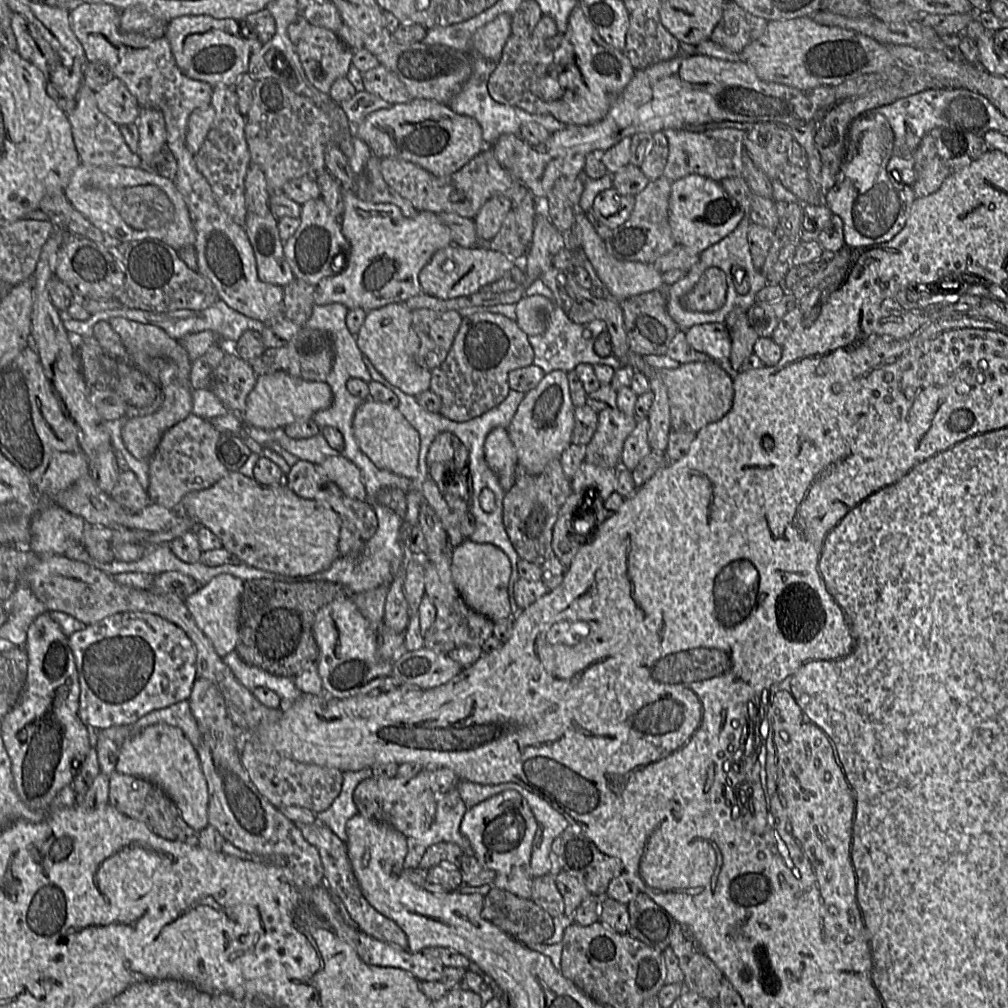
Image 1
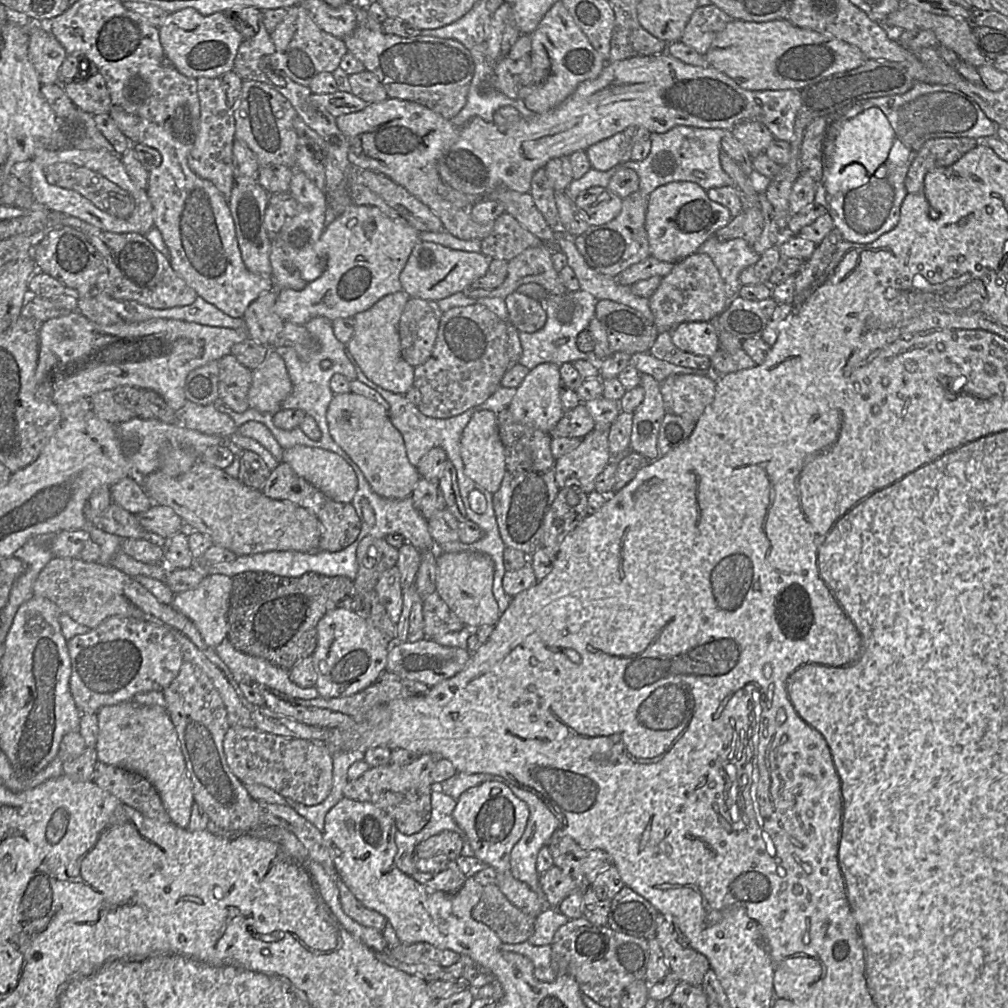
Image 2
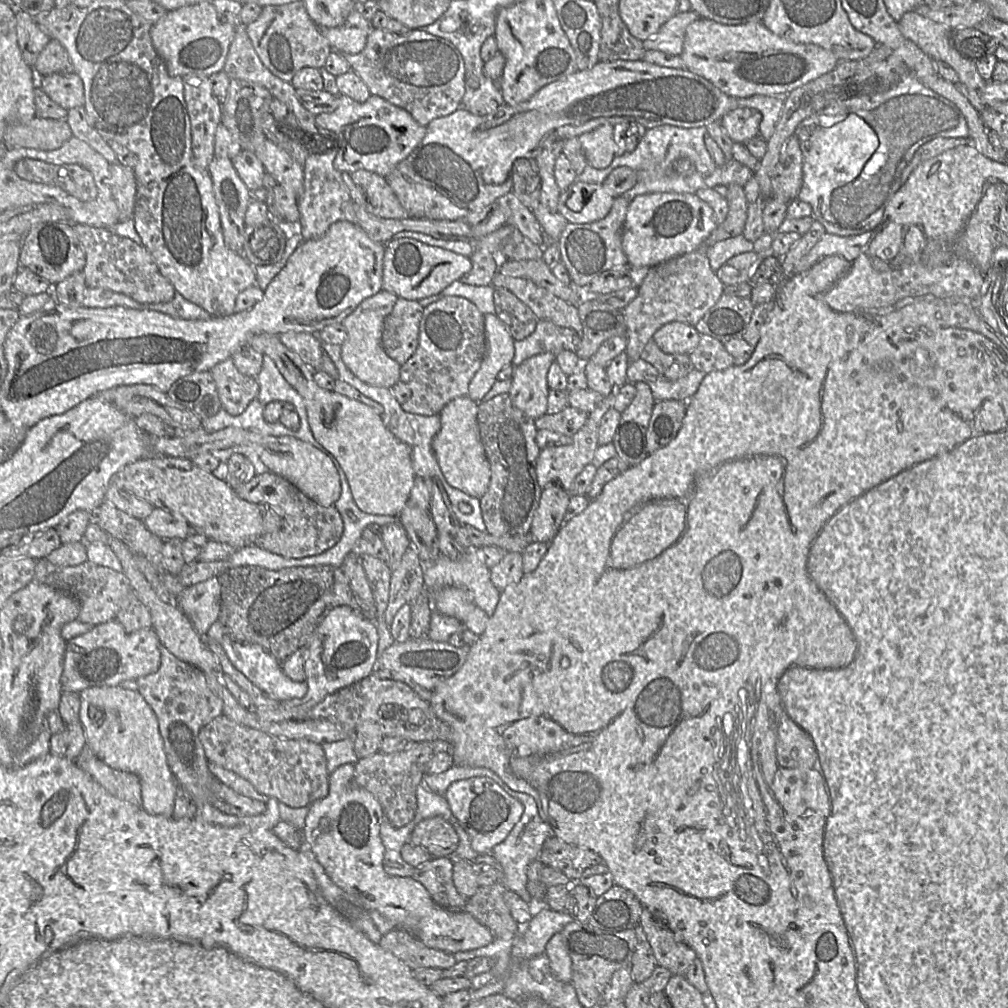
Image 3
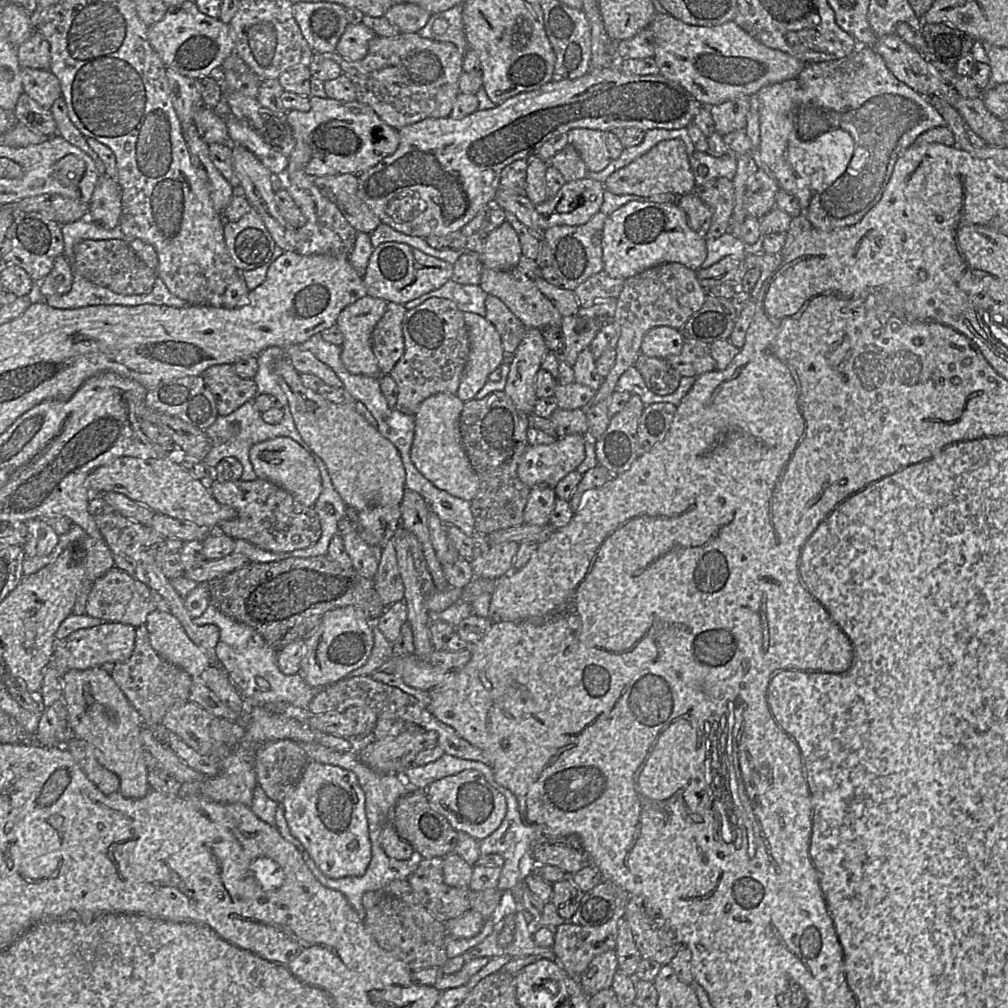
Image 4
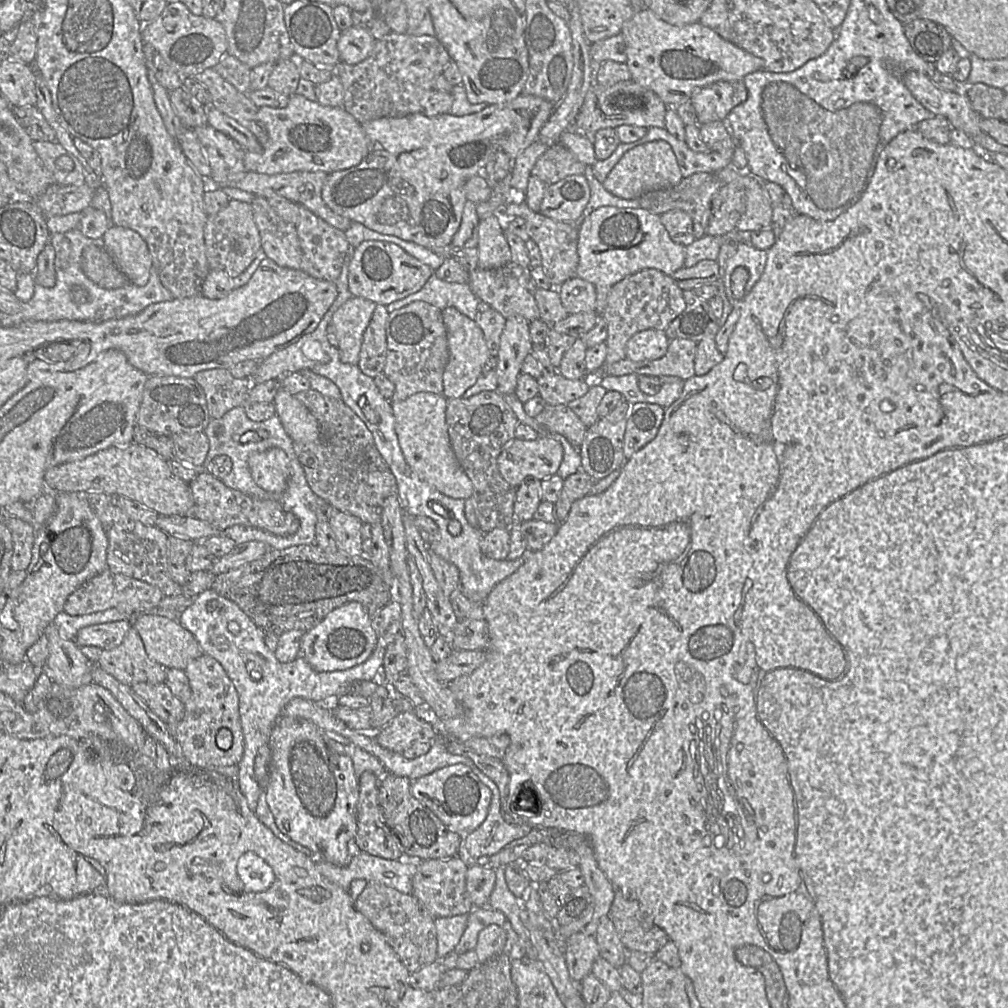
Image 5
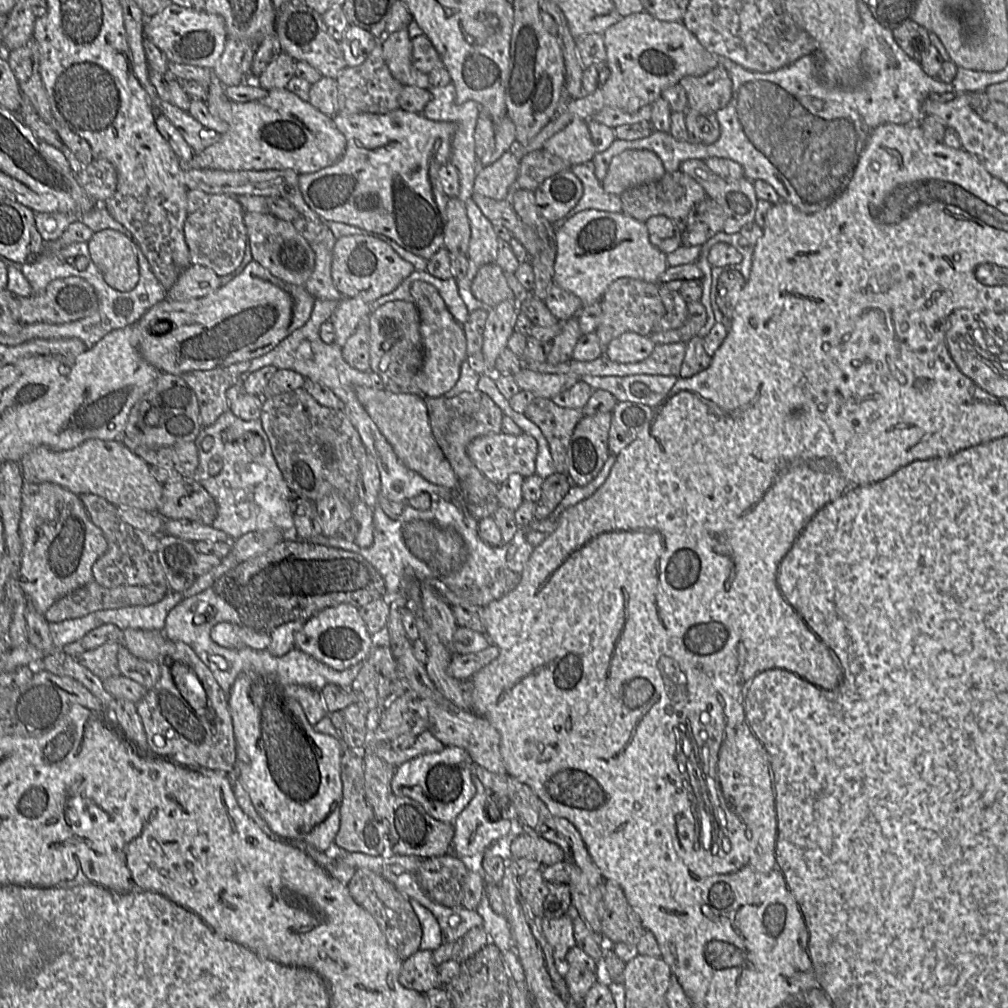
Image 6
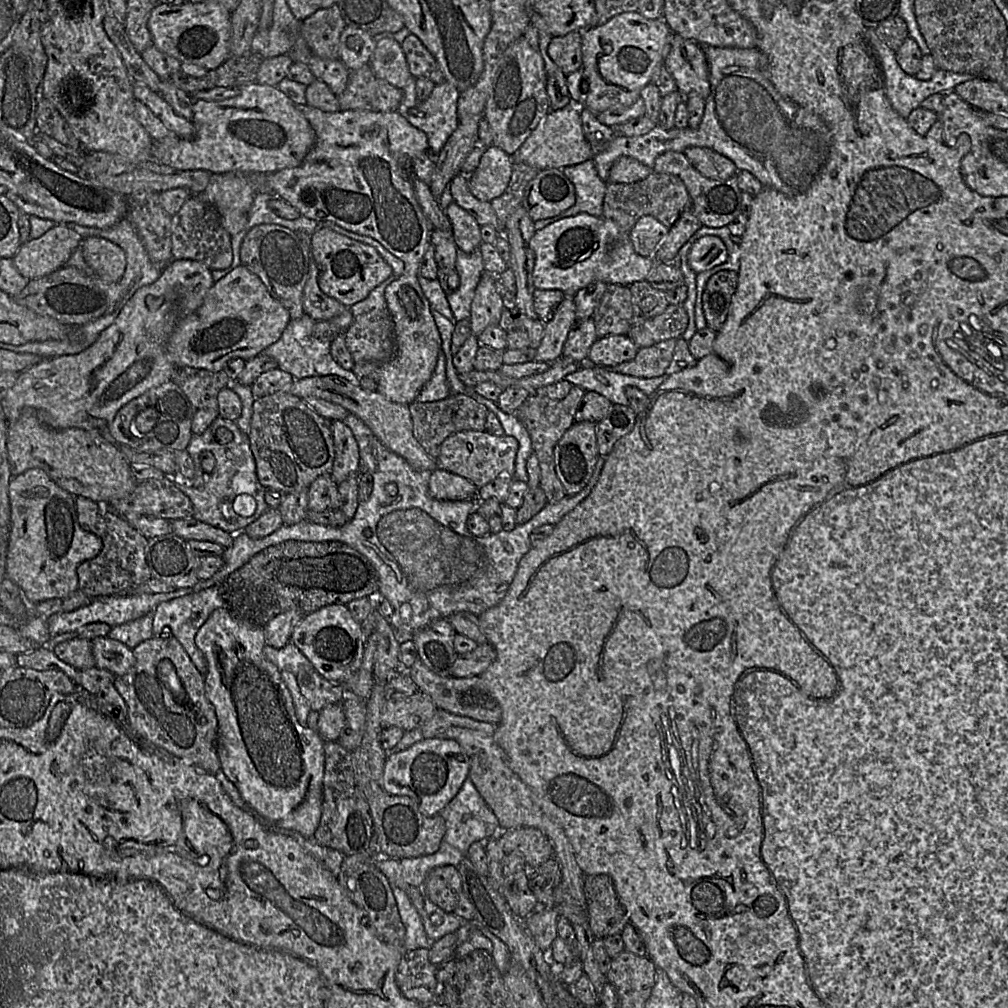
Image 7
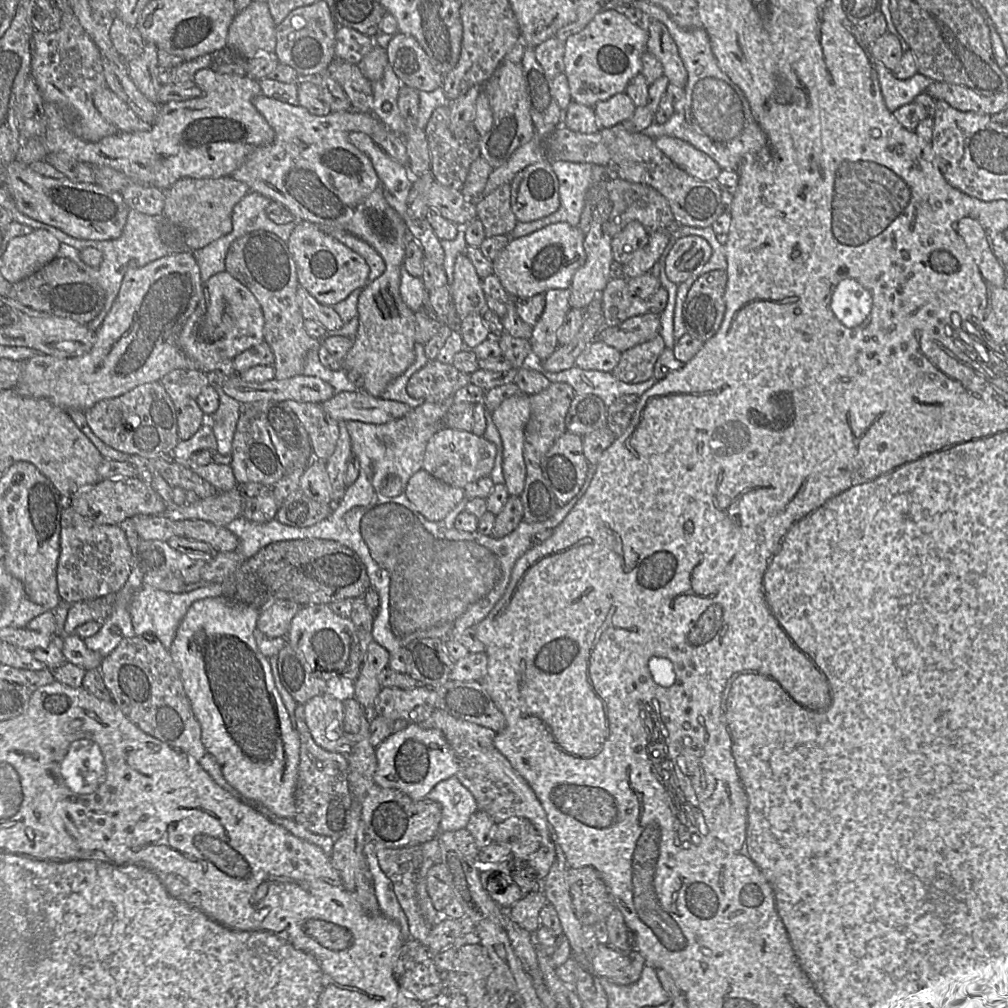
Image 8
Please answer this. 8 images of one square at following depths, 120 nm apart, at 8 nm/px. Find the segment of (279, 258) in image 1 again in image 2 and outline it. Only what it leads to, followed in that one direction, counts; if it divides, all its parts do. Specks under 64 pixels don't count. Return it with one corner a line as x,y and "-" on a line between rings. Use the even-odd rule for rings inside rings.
236,176
231,193
227,198
227,204
233,218
236,238
245,266
254,274
270,277
272,274
269,260
271,234
264,225
265,210
269,205
269,193
256,180

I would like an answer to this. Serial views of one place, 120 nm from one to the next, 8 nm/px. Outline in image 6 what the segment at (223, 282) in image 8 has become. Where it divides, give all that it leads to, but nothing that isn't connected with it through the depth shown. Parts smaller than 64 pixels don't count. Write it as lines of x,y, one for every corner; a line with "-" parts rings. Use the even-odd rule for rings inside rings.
252,260
231,281
204,297
186,301
165,298
154,304
135,323
136,345
142,357
160,372
182,375
193,370
227,368
233,363
253,360
274,349
308,321
315,301
305,286
284,282

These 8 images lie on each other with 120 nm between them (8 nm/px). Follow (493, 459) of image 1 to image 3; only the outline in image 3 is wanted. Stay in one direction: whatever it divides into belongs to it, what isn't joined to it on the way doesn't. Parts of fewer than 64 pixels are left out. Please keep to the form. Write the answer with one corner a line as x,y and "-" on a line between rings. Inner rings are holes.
468,396
450,401
438,414
441,426
432,441
432,449
450,486
465,494
480,499
488,491
491,469
481,441
478,421
478,402

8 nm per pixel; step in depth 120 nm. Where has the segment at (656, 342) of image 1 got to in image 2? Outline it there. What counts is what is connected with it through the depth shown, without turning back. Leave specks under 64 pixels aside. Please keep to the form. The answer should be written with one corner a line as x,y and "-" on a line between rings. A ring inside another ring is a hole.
611,300
597,301
594,317
603,326
612,353
618,351
626,352
630,355
649,353
649,350
659,335
659,332
653,322
652,314
651,318
648,318
634,308

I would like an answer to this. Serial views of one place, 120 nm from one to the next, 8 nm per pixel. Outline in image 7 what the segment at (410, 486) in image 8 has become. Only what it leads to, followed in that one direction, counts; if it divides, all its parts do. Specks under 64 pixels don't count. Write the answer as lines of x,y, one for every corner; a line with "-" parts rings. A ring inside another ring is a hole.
439,468
429,477
429,495
437,500
464,501
476,498
478,488
466,478

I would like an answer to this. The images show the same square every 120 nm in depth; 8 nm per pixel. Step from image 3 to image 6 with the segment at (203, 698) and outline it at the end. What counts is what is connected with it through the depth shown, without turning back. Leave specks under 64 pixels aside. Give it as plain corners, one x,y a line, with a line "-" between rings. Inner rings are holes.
119,641
107,642
86,650
75,659
101,679
116,676
120,674
117,653
121,644

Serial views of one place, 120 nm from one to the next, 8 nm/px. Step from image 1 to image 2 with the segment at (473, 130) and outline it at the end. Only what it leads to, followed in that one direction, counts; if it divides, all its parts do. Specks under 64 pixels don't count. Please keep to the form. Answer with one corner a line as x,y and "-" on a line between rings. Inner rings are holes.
387,98
378,103
369,103
363,110
336,117
338,128
349,142
348,160
356,168
383,173
428,206
441,220
444,230
463,240
483,240
493,231
495,222
475,222
470,209
461,208
448,198
450,190
440,178
437,161
458,140
460,128
428,107
397,98

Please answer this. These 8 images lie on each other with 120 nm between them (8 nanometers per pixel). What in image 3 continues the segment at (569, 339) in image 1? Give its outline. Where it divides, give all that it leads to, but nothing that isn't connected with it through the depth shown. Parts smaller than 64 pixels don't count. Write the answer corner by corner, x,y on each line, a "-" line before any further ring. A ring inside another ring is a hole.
539,320
534,332
523,340
515,341
515,353
512,366
516,367
524,360
545,352
553,355
563,351
561,327
548,320

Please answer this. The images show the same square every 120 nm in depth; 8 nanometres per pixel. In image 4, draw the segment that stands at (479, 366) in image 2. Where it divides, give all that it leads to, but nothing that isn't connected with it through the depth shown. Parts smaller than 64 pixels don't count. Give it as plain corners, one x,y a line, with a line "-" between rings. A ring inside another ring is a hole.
429,298
408,309
402,330
405,352
388,375
395,380
399,390
395,408
414,415
428,397
438,393
457,393
469,358
470,342
464,312
445,298

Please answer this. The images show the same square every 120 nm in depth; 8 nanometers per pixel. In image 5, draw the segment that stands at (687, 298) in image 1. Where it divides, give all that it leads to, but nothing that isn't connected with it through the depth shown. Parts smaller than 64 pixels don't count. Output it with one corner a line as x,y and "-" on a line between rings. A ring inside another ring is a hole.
654,268
639,271
614,284
601,314
608,330
605,365
626,359
626,344
634,334
648,329
665,330
686,308
683,292
671,275

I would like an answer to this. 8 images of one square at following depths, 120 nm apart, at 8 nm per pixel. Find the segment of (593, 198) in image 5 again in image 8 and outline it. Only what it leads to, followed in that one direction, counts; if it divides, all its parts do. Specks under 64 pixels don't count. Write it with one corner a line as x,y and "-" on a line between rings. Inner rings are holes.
552,161
551,167
559,181
560,205
552,214
531,222
517,222
508,235
510,239
524,237
547,225
566,222
577,226
586,202
588,190
594,184
592,164

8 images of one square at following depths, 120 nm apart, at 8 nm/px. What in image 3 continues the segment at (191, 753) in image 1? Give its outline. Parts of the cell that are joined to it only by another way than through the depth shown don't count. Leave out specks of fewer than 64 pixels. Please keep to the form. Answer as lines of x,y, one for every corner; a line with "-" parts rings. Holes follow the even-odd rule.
122,686
90,687
78,694
79,721
86,744
111,768
139,778
144,810
172,817
179,784
168,766
157,716
150,705
139,692

